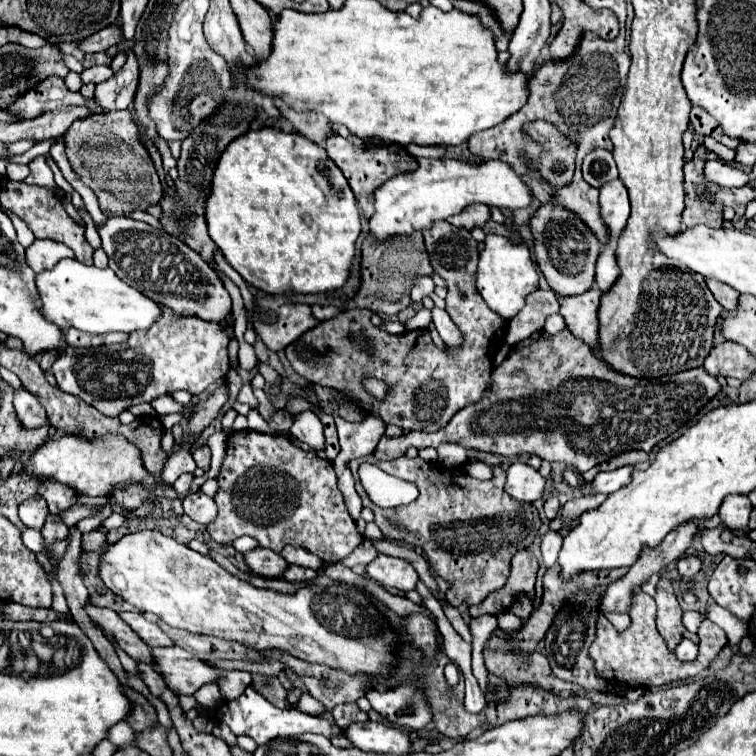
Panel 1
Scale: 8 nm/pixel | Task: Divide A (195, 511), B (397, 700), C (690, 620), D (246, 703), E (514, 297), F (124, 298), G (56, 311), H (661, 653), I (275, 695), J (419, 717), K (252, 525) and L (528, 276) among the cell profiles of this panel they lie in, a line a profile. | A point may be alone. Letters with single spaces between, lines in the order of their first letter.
A
B J
C
D
E L
F G
H
I
K

